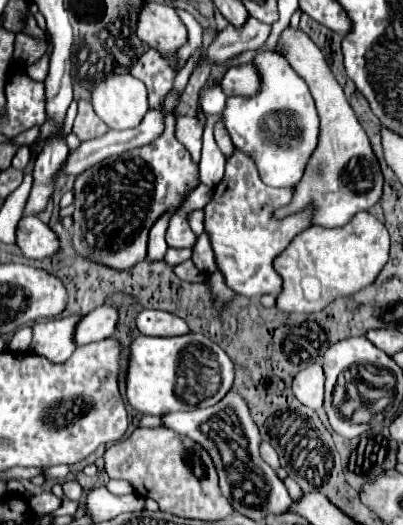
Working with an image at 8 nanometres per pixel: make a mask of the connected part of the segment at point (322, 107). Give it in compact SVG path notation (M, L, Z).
M288 26L278 40L276 50L280 48L286 50L286 58L290 66L310 86L310 92L316 100L316 108L320 116L320 138L318 138L318 148L310 158L308 172L298 184L298 194L294 196L294 202L286 210L278 210L278 216L292 214L294 210L302 210L302 206L308 206L310 202L314 202L318 208L312 224L320 224L326 228L344 226L358 212L368 212L374 204L380 202L384 176L382 176L378 158L372 150L370 138L366 136L364 128L354 116L354 110L350 108L342 86L336 82L318 46L302 30Z

